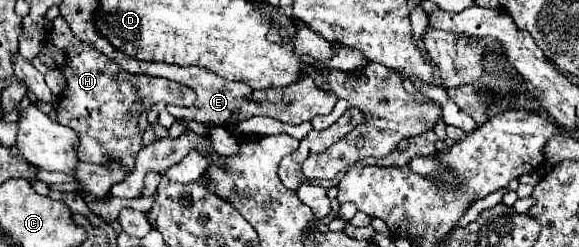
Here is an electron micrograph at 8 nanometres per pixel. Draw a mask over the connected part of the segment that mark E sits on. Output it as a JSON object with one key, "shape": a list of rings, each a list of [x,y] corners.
{"shape":[[[113,49],[109,53],[109,57],[125,71],[129,73],[143,73],[143,75],[153,75],[153,77],[165,77],[177,83],[183,83],[187,87],[191,87],[197,93],[197,103],[193,105],[197,109],[197,117],[193,115],[177,115],[175,119],[179,121],[199,121],[205,125],[213,125],[213,127],[229,127],[235,125],[239,121],[245,121],[249,117],[255,115],[265,115],[265,117],[273,117],[279,119],[283,123],[289,125],[299,125],[303,121],[311,121],[317,115],[329,115],[331,109],[337,103],[337,97],[331,91],[323,91],[315,85],[315,81],[311,77],[301,77],[297,83],[285,87],[285,89],[263,89],[263,91],[253,91],[249,85],[243,85],[239,81],[225,81],[215,73],[207,73],[201,67],[179,67],[179,65],[167,65],[167,63],[145,63],[145,61],[137,61],[125,53],[119,53],[117,49]]]}

